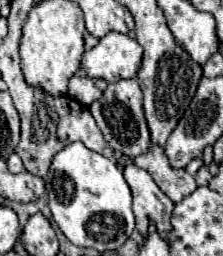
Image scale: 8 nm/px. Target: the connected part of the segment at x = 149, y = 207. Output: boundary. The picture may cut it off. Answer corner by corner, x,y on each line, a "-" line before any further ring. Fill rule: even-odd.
120,155
118,167
124,173
126,183
132,189
134,195
134,215
136,215
136,229
140,235
146,235
148,221
152,219
162,235
170,231
170,215
174,209
174,203
160,191
160,187
154,183
152,175
146,169
140,169
134,165
132,157

